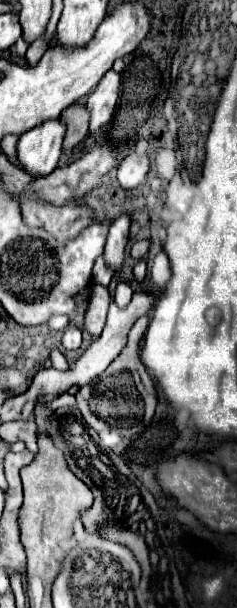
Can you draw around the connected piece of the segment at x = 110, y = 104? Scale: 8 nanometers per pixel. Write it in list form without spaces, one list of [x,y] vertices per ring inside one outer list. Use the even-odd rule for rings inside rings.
[[[108,70],[104,74],[104,78],[98,82],[98,86],[94,88],[94,92],[88,96],[86,106],[92,114],[90,132],[100,130],[102,126],[106,126],[112,120],[120,97],[121,79],[119,73]]]

